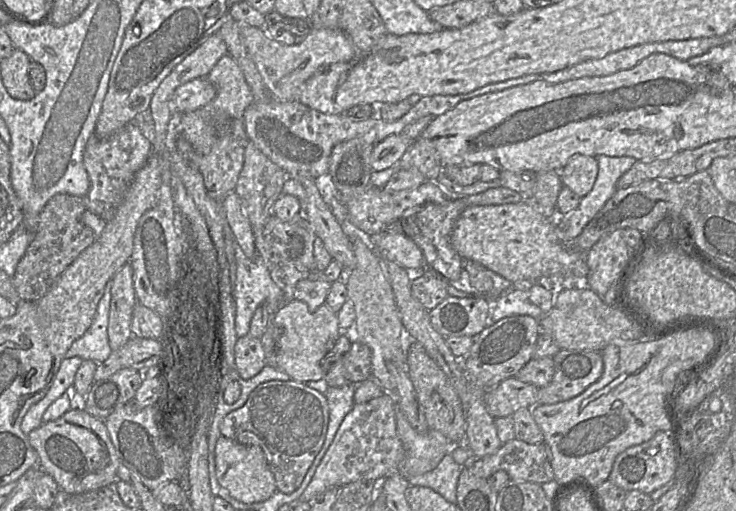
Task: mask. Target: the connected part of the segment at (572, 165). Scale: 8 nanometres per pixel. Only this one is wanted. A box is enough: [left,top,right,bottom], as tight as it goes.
[560,154,598,198]

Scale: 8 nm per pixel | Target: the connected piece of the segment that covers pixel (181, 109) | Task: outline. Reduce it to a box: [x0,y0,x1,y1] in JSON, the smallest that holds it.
[169,77,216,115]

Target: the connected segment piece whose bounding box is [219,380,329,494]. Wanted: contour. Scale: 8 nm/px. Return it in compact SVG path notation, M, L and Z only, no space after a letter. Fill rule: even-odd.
M296 380L267 381L258 385L245 404L228 413L220 424L221 435L245 445L258 445L263 450L267 463L274 475L277 490L289 494L302 483L307 471L319 453L327 432L329 408L324 393Z

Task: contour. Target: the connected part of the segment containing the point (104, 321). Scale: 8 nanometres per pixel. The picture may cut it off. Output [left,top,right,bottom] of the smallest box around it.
[65,279,113,363]

